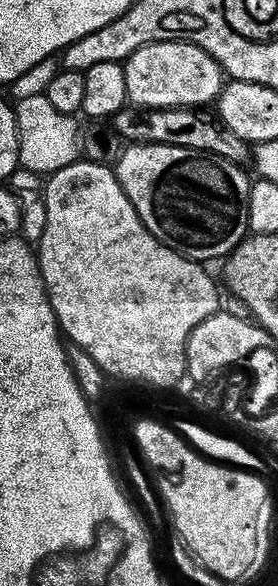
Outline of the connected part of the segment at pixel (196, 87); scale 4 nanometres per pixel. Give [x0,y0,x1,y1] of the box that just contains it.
[125,42,223,110]

